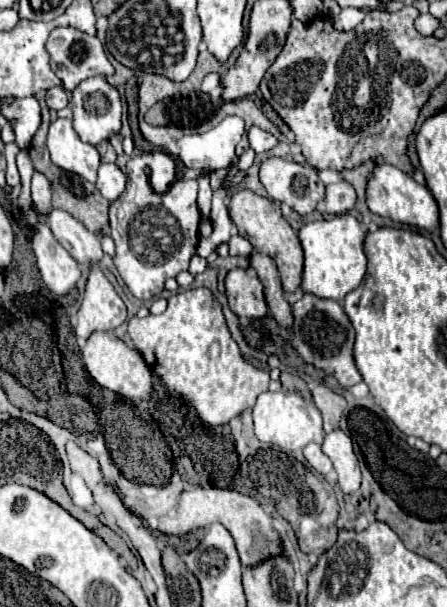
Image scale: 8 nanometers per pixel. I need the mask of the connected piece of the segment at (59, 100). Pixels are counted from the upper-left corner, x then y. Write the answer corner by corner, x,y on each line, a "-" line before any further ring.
50,88
46,92
46,104
52,108
52,110
62,110
68,106
68,96
64,92
64,88

